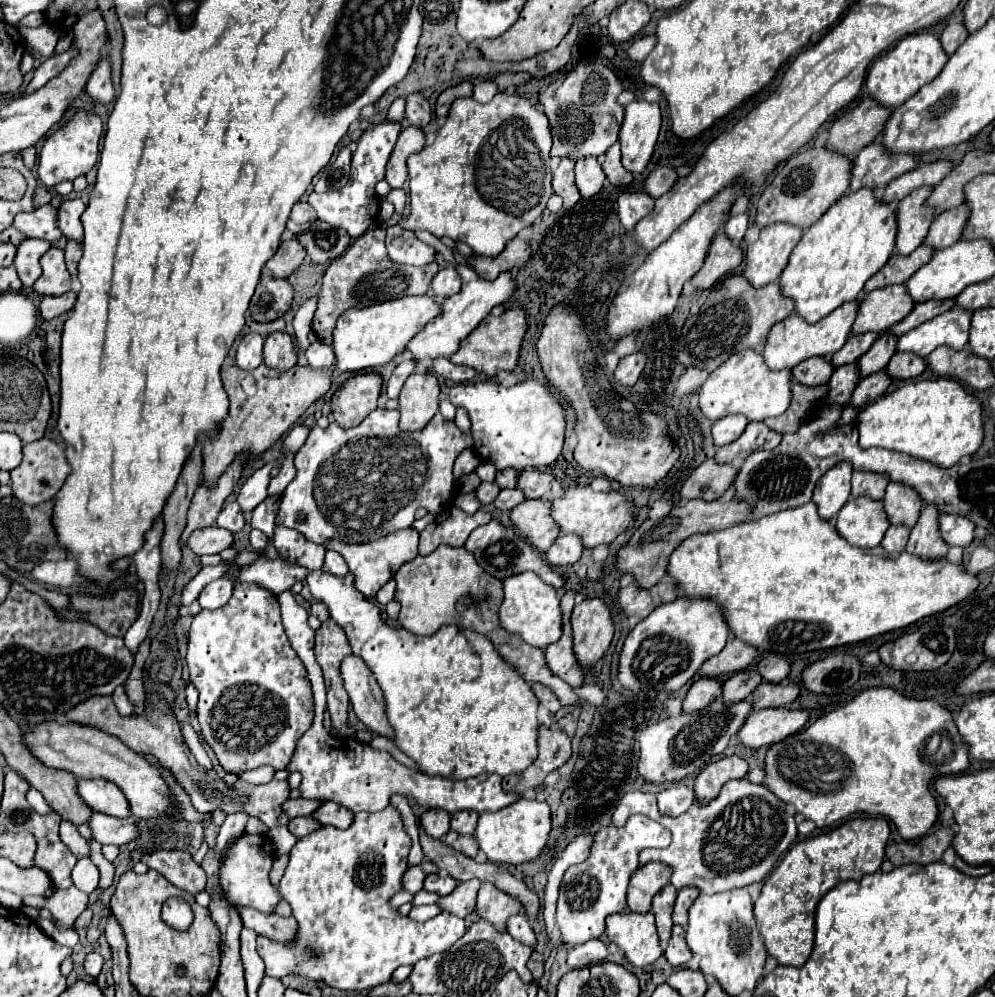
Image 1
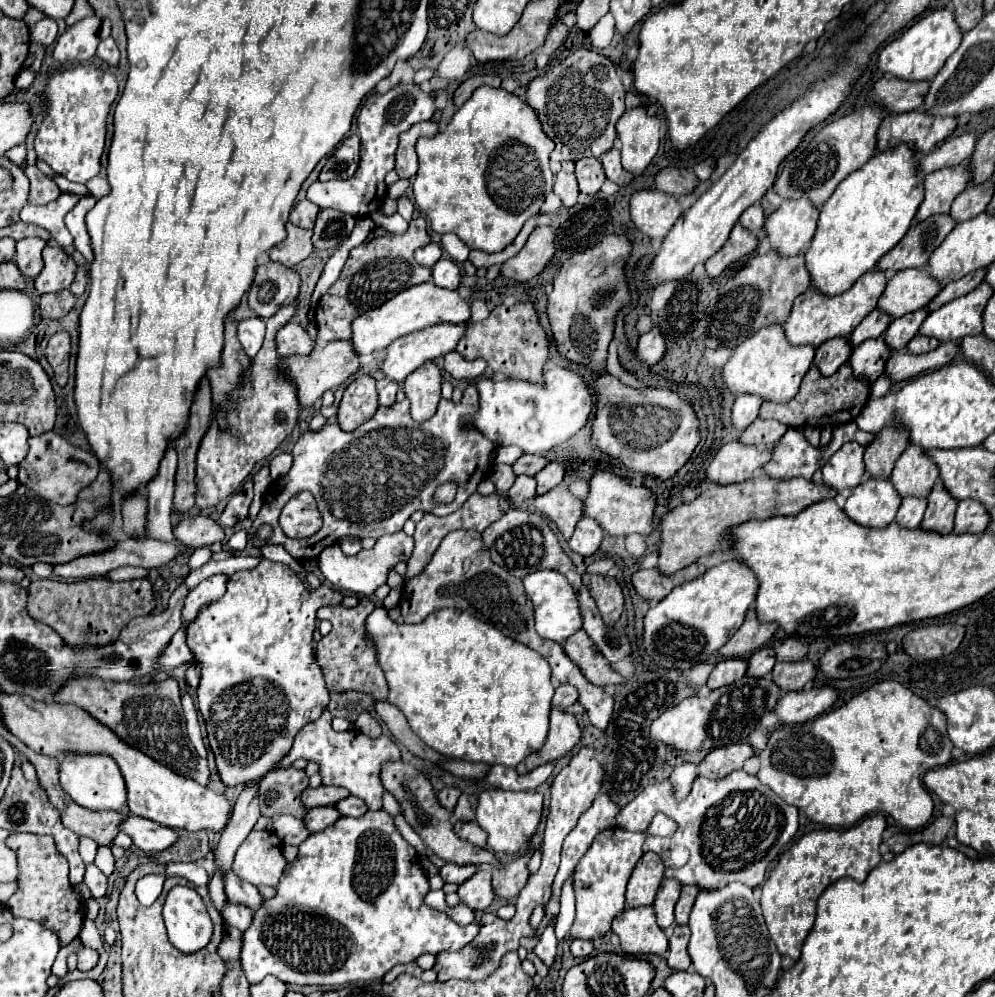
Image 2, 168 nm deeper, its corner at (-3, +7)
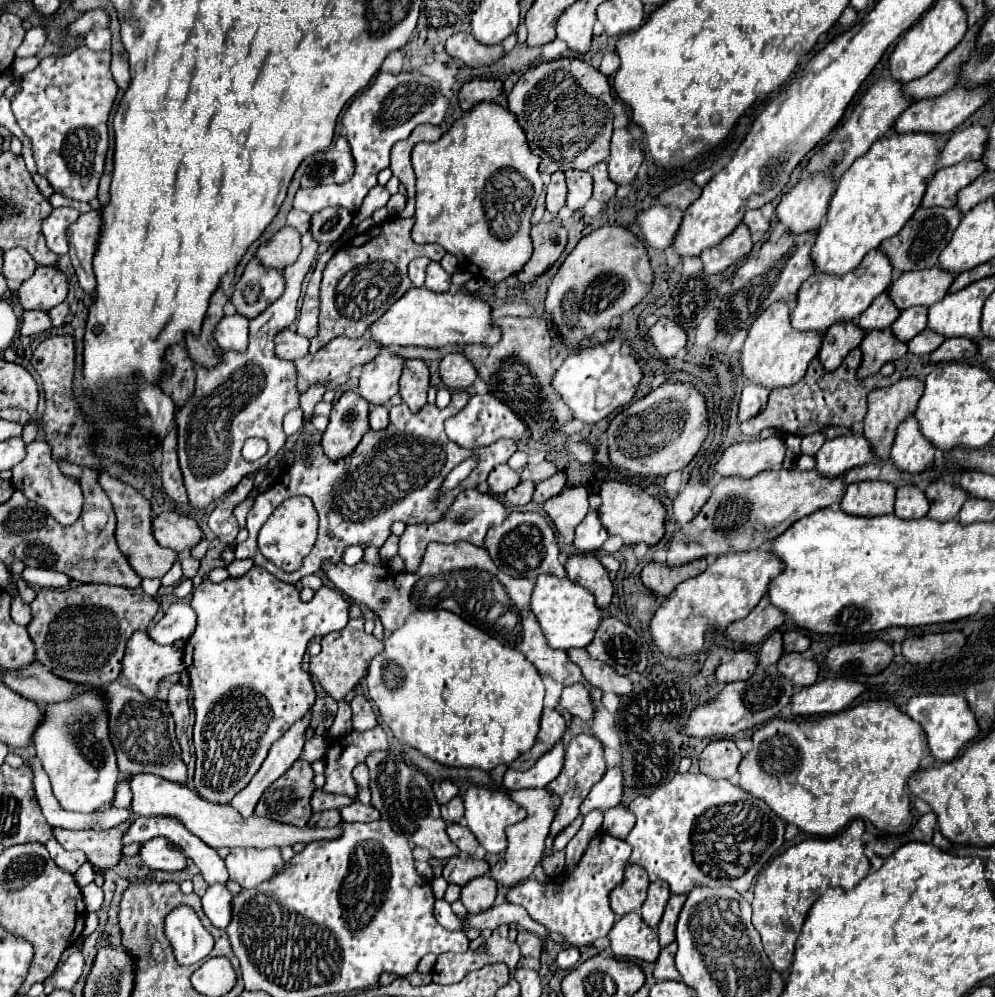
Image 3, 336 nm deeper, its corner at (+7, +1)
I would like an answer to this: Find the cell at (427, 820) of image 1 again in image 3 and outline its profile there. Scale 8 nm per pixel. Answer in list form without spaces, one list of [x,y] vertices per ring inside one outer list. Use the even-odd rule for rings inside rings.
[[[436,781],[434,783],[434,793],[440,805],[446,805],[452,797],[458,795],[458,785],[454,781]]]

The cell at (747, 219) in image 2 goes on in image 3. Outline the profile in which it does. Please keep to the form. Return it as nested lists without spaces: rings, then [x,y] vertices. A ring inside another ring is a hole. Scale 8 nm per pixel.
[[[752,209],[752,211],[746,211],[744,215],[744,223],[750,227],[752,233],[760,231],[760,233],[766,233],[770,229],[770,221],[762,215],[760,209]]]

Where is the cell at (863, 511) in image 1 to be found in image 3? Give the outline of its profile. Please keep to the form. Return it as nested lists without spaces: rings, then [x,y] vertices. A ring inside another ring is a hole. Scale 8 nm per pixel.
[[[860,481],[852,483],[842,497],[842,511],[850,515],[876,517],[894,513],[896,487],[886,481]]]

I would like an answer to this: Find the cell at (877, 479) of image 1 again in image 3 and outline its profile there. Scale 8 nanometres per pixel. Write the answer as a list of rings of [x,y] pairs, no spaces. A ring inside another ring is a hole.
[[[906,377],[906,379],[896,381],[890,387],[882,387],[878,391],[870,391],[870,397],[868,397],[868,413],[864,417],[862,433],[874,445],[874,459],[888,459],[890,447],[894,443],[896,427],[908,415],[914,413],[914,409],[918,405],[918,397],[922,397],[922,381],[920,379],[914,379],[914,377]]]

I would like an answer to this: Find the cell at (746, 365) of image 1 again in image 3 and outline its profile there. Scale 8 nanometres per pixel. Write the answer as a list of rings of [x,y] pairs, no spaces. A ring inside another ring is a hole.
[[[776,301],[754,321],[742,347],[740,363],[746,379],[768,389],[798,383],[804,377],[808,363],[818,355],[818,349],[822,347],[822,337],[822,333],[798,333],[796,329],[792,329],[790,305],[786,305],[786,301]]]

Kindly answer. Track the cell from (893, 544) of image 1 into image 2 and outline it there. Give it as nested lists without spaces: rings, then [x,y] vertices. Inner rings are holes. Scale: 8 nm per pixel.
[[[908,497],[908,499],[902,499],[902,505],[900,505],[894,521],[896,521],[896,525],[900,525],[904,529],[918,529],[924,511],[926,511],[926,499]]]

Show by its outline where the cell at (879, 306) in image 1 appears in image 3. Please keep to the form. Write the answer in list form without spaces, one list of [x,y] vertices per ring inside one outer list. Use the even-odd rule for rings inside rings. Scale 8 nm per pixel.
[[[938,265],[930,269],[902,273],[890,285],[890,297],[898,309],[908,309],[914,305],[934,305],[940,301],[954,281],[954,273],[942,271]]]

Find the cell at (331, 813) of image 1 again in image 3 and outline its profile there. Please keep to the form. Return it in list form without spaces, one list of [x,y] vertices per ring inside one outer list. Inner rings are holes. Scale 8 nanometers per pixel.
[[[354,801],[352,805],[340,809],[340,813],[344,823],[370,823],[374,819],[380,819],[380,813],[374,807],[362,805],[360,801]]]

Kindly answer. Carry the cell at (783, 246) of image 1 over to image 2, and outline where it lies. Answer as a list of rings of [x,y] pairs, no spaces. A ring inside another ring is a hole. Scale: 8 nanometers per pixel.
[[[808,199],[784,201],[764,221],[764,231],[772,251],[780,257],[794,257],[802,253],[814,237],[820,209]]]

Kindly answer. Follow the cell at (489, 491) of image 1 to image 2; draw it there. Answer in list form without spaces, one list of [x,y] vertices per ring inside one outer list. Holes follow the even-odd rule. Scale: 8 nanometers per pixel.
[[[494,465],[492,473],[490,473],[490,481],[496,485],[496,493],[506,495],[506,491],[512,487],[516,475],[512,471],[510,465]]]

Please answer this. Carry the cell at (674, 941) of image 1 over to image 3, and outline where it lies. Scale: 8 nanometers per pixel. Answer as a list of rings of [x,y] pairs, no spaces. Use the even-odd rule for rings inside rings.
[[[670,943],[668,947],[664,947],[658,955],[658,961],[656,961],[656,967],[654,967],[654,977],[656,981],[664,981],[664,979],[670,979],[670,981],[680,981],[680,973],[674,965],[674,953],[676,953],[676,945]]]

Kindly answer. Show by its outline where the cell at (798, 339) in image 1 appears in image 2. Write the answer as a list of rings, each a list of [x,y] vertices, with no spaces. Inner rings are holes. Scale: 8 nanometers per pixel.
[[[868,271],[862,275],[844,295],[836,297],[822,297],[814,287],[808,287],[792,305],[788,321],[784,323],[784,333],[790,345],[812,345],[820,347],[824,341],[834,337],[848,337],[856,325],[876,307],[878,297],[886,287],[886,277],[882,271]]]

